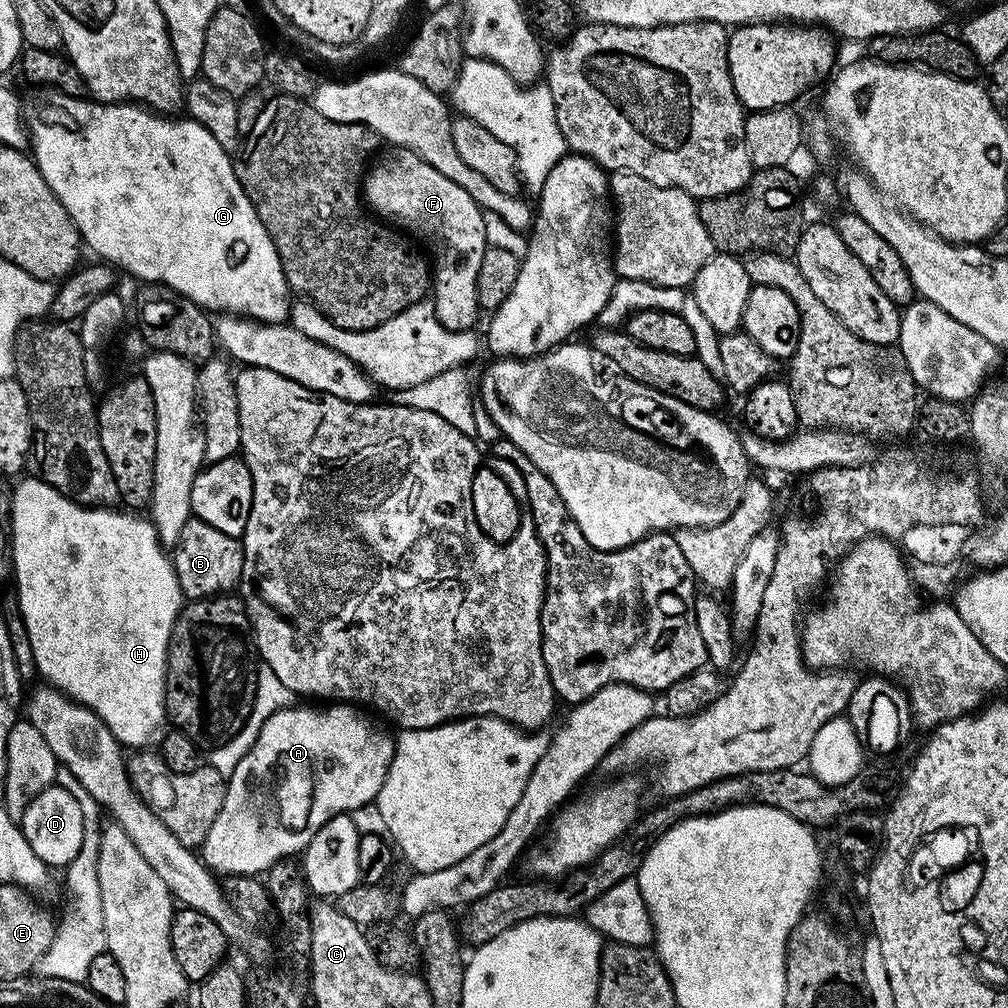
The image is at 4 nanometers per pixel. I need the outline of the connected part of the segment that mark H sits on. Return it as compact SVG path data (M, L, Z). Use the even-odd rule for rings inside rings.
M32 474L29 480L24 480L13 492L10 492L10 511L12 513L12 553L14 562L12 571L16 589L14 595L20 603L22 622L26 626L26 634L30 634L30 650L34 650L34 662L39 679L51 687L64 693L69 700L85 704L106 727L112 731L114 738L121 745L132 750L144 750L155 745L166 731L166 713L164 711L164 675L168 669L168 643L174 622L180 616L180 609L185 603L184 591L172 568L172 561L165 545L156 536L156 528L151 519L139 520L139 515L129 514L124 510L110 508L84 508L66 498L54 486L50 486L39 475Z

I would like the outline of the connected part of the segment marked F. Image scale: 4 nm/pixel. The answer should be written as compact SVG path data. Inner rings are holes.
M393 147L388 151L392 152L386 153L384 157L381 155L367 169L362 185L363 199L377 217L383 218L389 225L403 230L417 241L425 240L432 247L430 256L434 261L434 267L431 269L431 287L434 289L438 322L452 332L475 329L476 319L482 316L478 302L478 270L482 267L482 254L490 246L488 228L484 225L486 213L478 206L478 202L474 202L474 198L470 198L470 194L466 194L466 190L462 190L462 186L450 182L450 178L445 178L438 170L434 170L434 166L430 166L430 162L426 162L418 154L414 154L408 148Z

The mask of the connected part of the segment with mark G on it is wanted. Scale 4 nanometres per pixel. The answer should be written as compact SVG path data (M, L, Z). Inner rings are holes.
M37 87L28 97L23 97L22 111L25 125L30 129L30 152L42 178L46 178L50 190L54 190L58 202L66 206L66 214L70 214L74 226L80 231L81 241L87 247L89 244L100 255L97 257L101 261L115 266L121 273L129 272L130 275L137 276L140 279L138 281L144 284L164 284L173 288L177 294L192 300L212 314L232 313L263 324L283 324L289 319L290 289L284 277L282 262L278 258L278 250L266 226L262 226L250 198L244 193L244 185L236 177L233 157L222 150L222 146L218 146L206 126L191 118L184 118L184 121L172 119L138 104L101 104L88 98L68 96L54 88L42 87Z

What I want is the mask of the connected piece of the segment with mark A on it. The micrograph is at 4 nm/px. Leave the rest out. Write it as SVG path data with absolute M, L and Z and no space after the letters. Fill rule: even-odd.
M332 702L327 706L320 706L320 709L299 708L299 706L279 708L277 712L270 714L270 718L266 718L266 722L256 739L256 745L242 758L242 762L238 762L238 766L234 766L234 774L227 777L224 805L218 814L218 818L214 818L214 826L210 826L210 834L206 834L204 839L202 860L213 873L221 874L220 872L224 872L225 877L256 876L257 874L267 873L268 869L280 860L303 853L317 830L326 822L330 822L330 818L350 814L354 810L358 810L358 806L366 806L375 801L377 794L382 790L382 782L386 778L390 762L394 758L396 742L391 735L388 737L382 729L375 728L360 712L363 711L359 707L347 702Z

